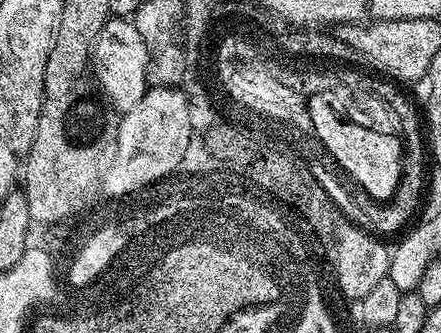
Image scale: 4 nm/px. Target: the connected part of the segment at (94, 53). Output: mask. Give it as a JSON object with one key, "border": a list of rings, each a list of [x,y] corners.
{"border":[[[112,18],[105,22],[101,34],[97,34],[97,42],[91,47],[91,63],[94,79],[95,76],[99,79],[99,88],[108,100],[106,103],[116,112],[128,112],[143,100],[149,87],[151,55],[134,19]]]}

